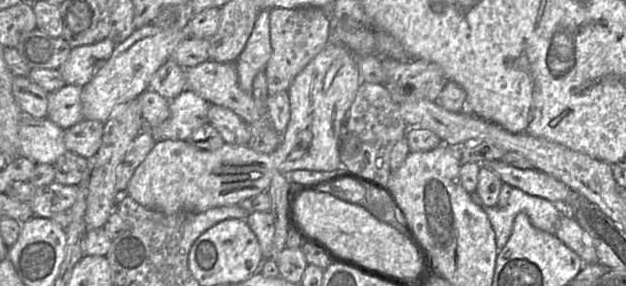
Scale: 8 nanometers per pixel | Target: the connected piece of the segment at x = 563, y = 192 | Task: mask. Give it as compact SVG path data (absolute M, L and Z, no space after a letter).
M493 160L481 166L495 173L503 183L521 189L529 195L545 198L556 206L563 206L571 194L570 188L564 183L535 168L519 169L502 160Z

